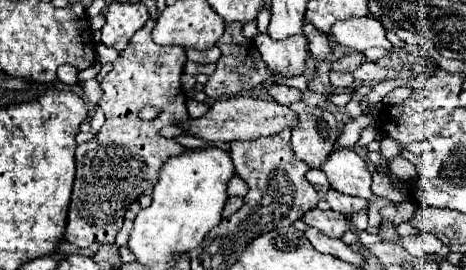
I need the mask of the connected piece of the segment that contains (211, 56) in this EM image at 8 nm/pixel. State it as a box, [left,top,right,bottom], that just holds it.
[186,47,220,63]

